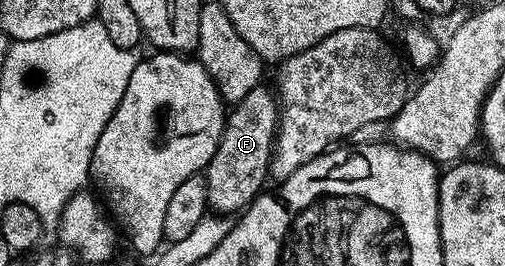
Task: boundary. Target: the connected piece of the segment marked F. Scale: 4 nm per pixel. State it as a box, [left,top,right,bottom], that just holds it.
[203,85,279,215]

